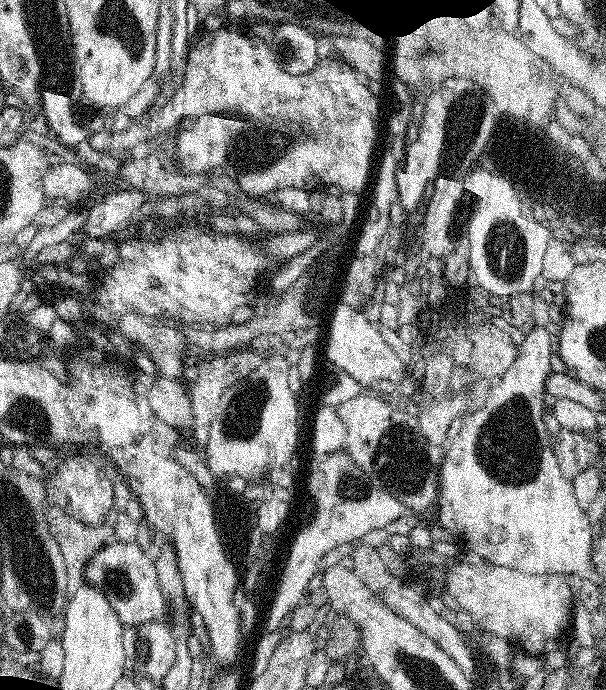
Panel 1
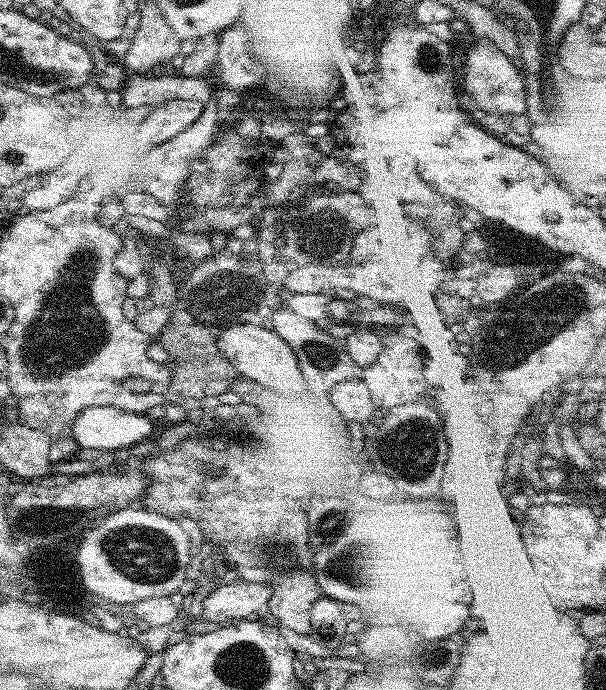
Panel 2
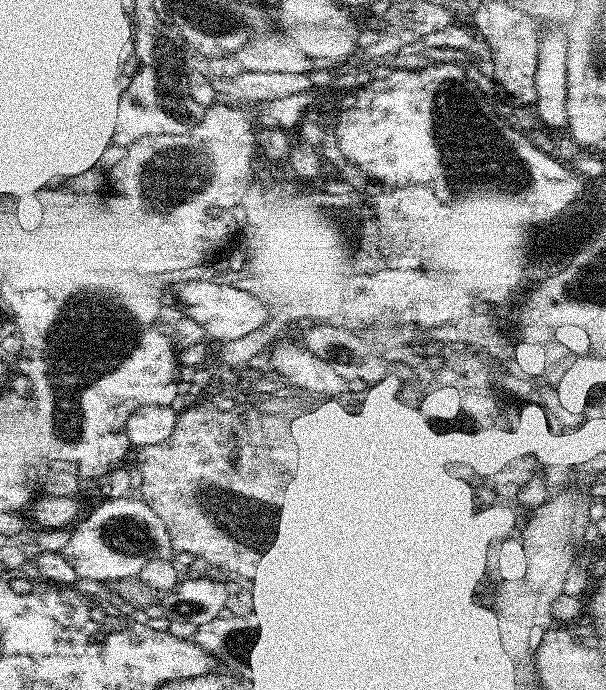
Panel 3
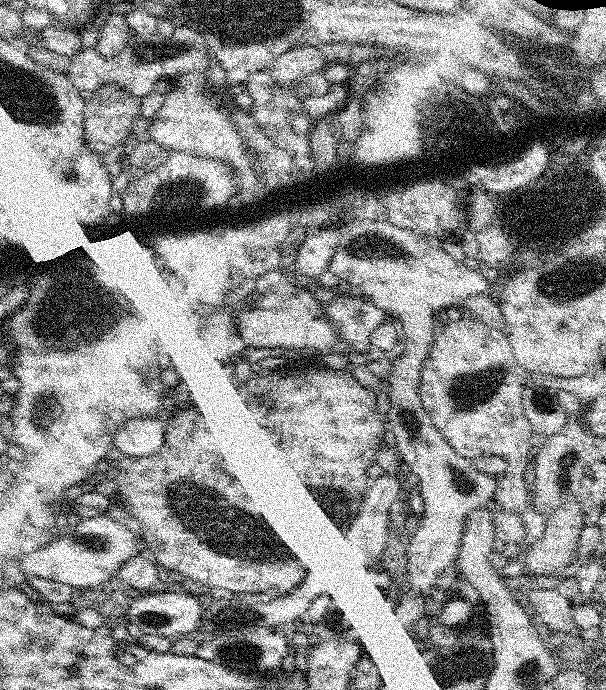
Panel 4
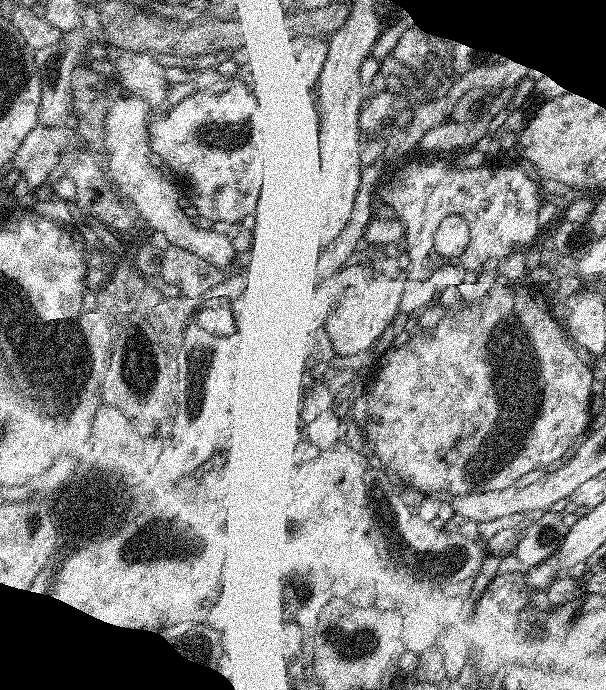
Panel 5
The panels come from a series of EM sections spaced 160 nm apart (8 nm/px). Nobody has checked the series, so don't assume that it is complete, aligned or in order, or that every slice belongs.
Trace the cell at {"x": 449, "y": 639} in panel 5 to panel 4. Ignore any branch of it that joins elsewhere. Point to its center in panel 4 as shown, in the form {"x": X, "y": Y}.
{"x": 553, "y": 610}

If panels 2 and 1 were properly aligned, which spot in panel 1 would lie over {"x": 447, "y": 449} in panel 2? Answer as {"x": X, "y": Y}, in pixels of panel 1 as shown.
{"x": 384, "y": 500}

